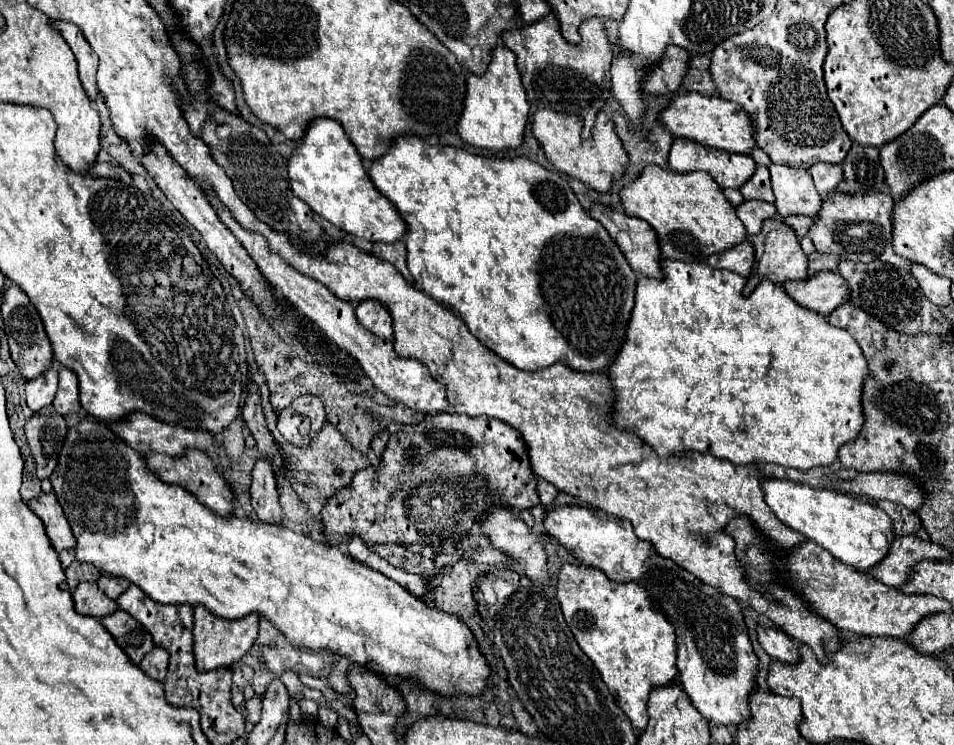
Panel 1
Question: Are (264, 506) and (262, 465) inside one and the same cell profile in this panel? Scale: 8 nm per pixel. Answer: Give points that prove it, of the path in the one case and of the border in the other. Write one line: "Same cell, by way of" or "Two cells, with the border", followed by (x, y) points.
Same cell, by way of (269, 479)

